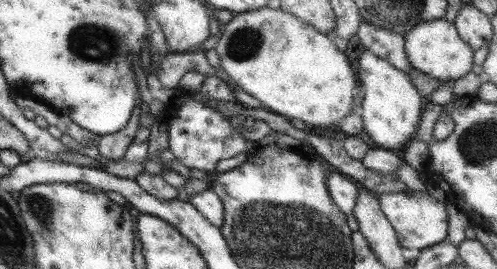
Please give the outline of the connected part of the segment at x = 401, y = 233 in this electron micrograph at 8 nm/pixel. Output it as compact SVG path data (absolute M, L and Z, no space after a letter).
M428 192L382 193L377 197L382 212L395 228L404 248L414 248L414 250L421 251L447 239L448 212L446 205L437 201Z

